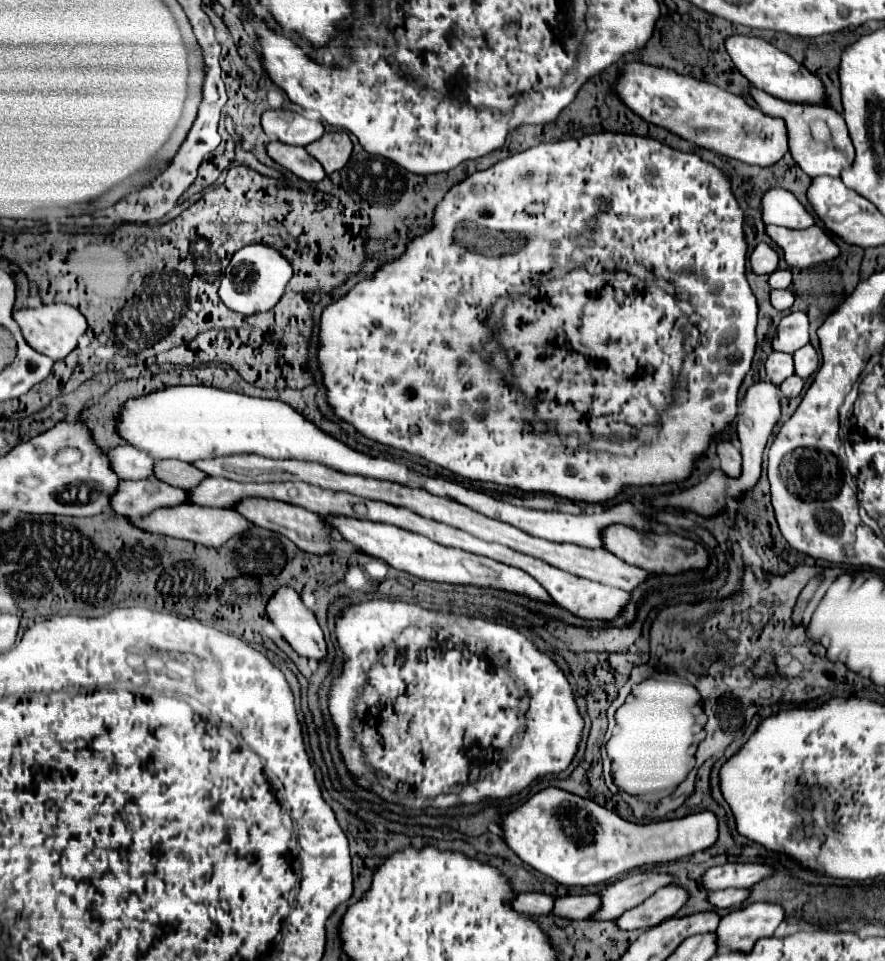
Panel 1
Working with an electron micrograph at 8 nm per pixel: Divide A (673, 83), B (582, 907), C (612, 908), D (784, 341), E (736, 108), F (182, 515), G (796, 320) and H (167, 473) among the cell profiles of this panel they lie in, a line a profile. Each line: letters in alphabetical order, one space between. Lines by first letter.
A E
B
C
D G
F
H

